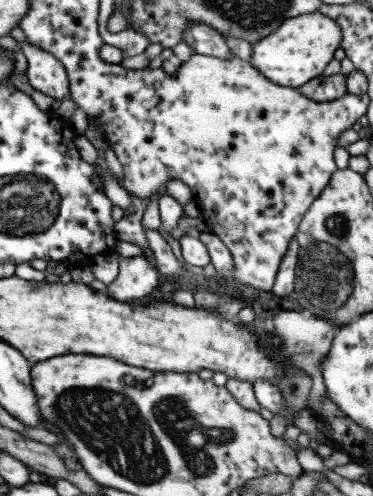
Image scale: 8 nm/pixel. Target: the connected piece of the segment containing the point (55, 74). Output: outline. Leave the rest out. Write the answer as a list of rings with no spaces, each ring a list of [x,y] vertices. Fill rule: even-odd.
[[[20,44],[21,52],[27,59],[27,83],[30,83],[35,91],[42,92],[52,99],[62,102],[70,98],[70,82],[63,63],[34,44]]]

